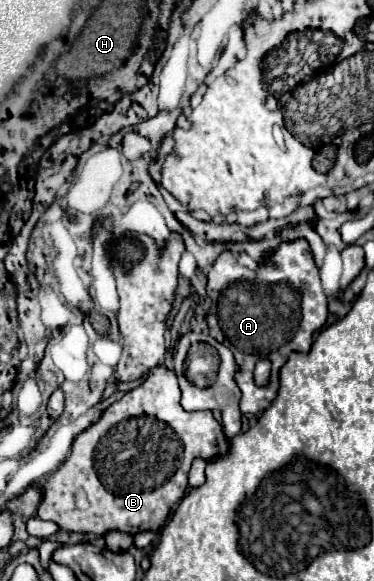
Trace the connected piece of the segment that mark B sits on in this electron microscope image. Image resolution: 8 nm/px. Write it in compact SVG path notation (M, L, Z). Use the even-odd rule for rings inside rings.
M156 366L152 372L148 372L146 380L138 388L126 392L124 398L108 406L96 424L74 436L70 458L44 484L38 518L58 524L58 528L64 532L100 536L110 530L120 530L132 536L144 530L158 532L166 524L172 506L184 496L188 488L186 478L194 458L204 458L208 462L214 456L228 454L228 450L230 442L224 436L220 422L214 422L212 412L182 410L176 374L162 366ZM80 490L86 494L86 498L80 498Z

